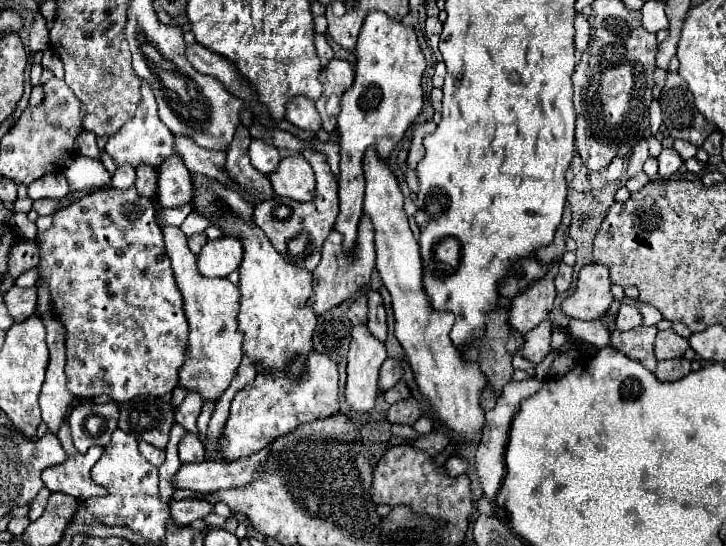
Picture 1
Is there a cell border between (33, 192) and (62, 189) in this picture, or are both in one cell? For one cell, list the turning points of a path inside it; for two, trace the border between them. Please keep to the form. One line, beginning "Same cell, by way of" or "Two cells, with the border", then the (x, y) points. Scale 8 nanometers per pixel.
Same cell, by way of (48, 189)

